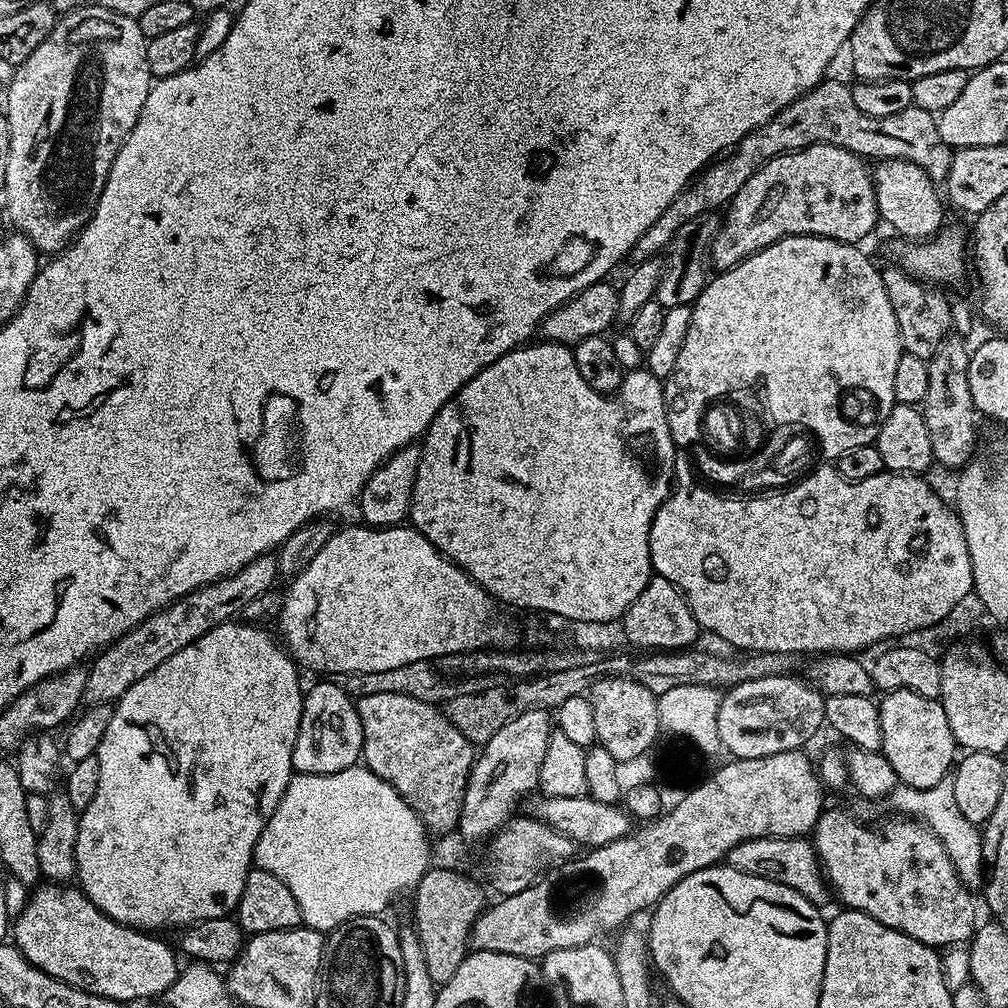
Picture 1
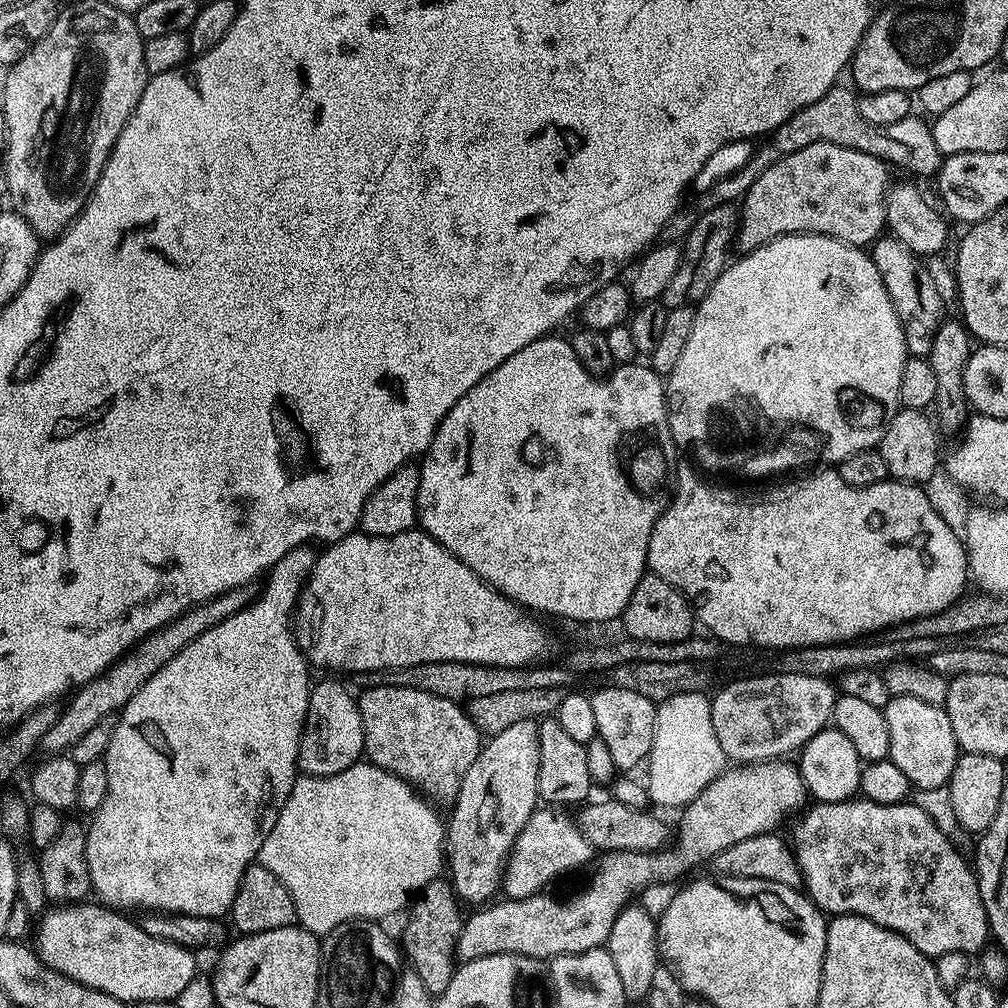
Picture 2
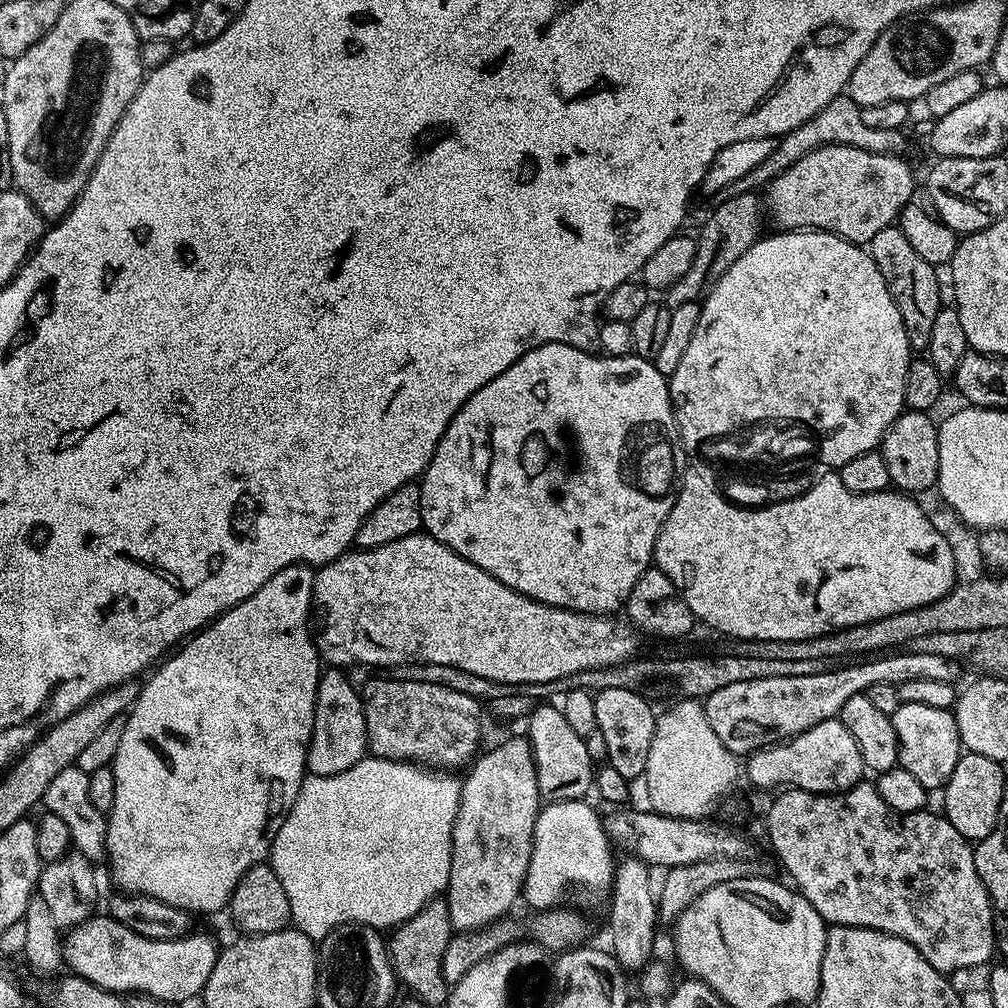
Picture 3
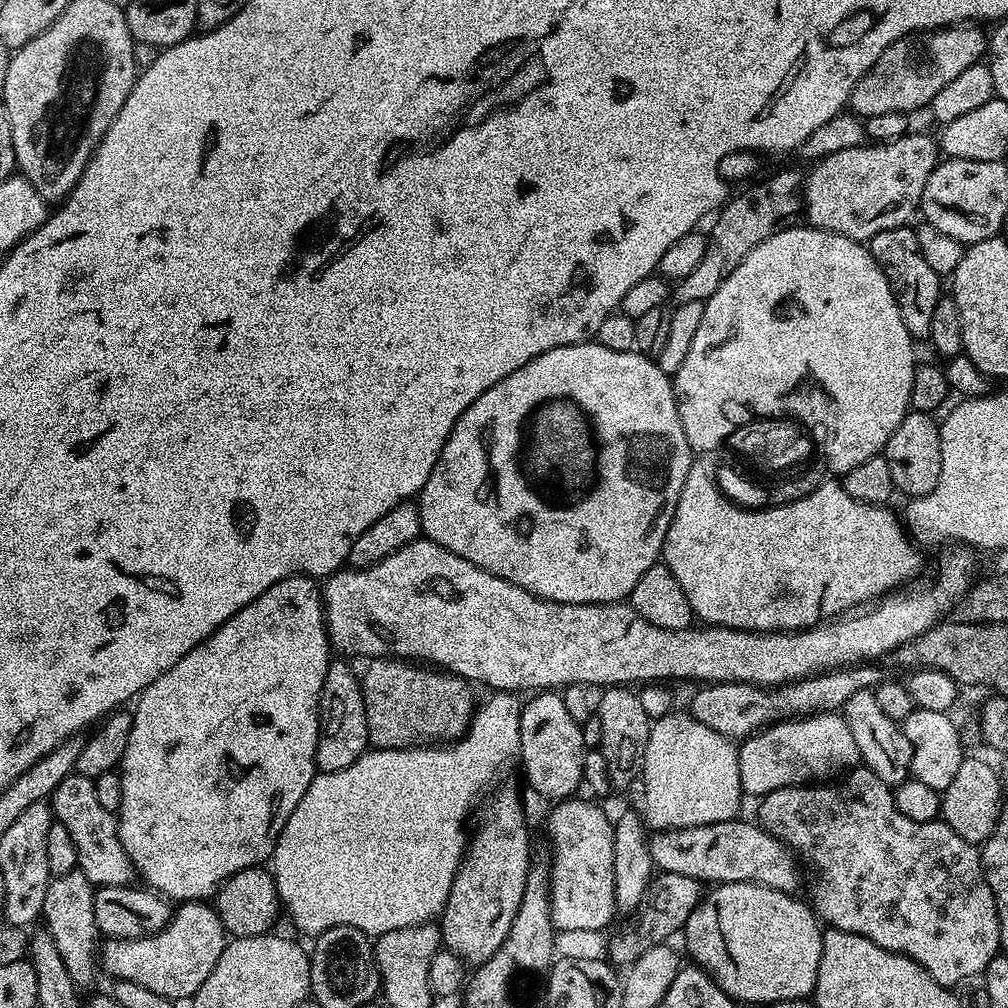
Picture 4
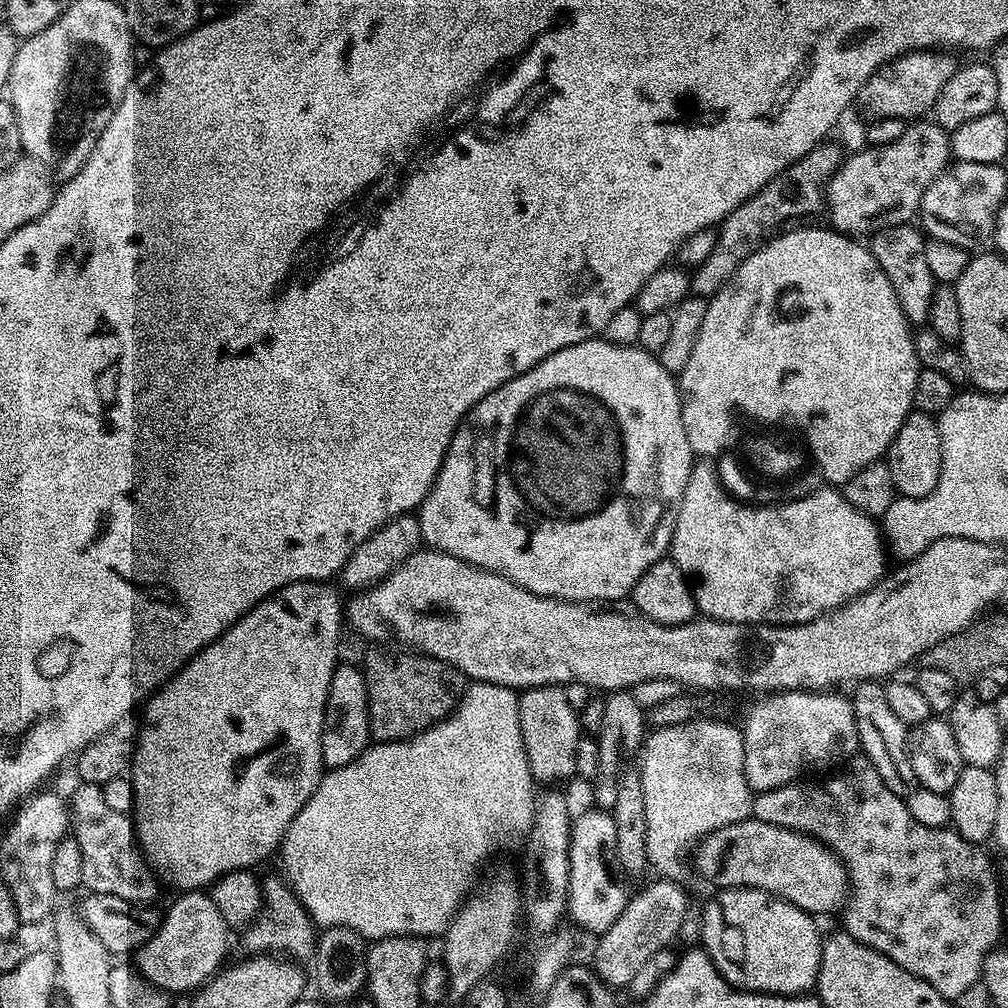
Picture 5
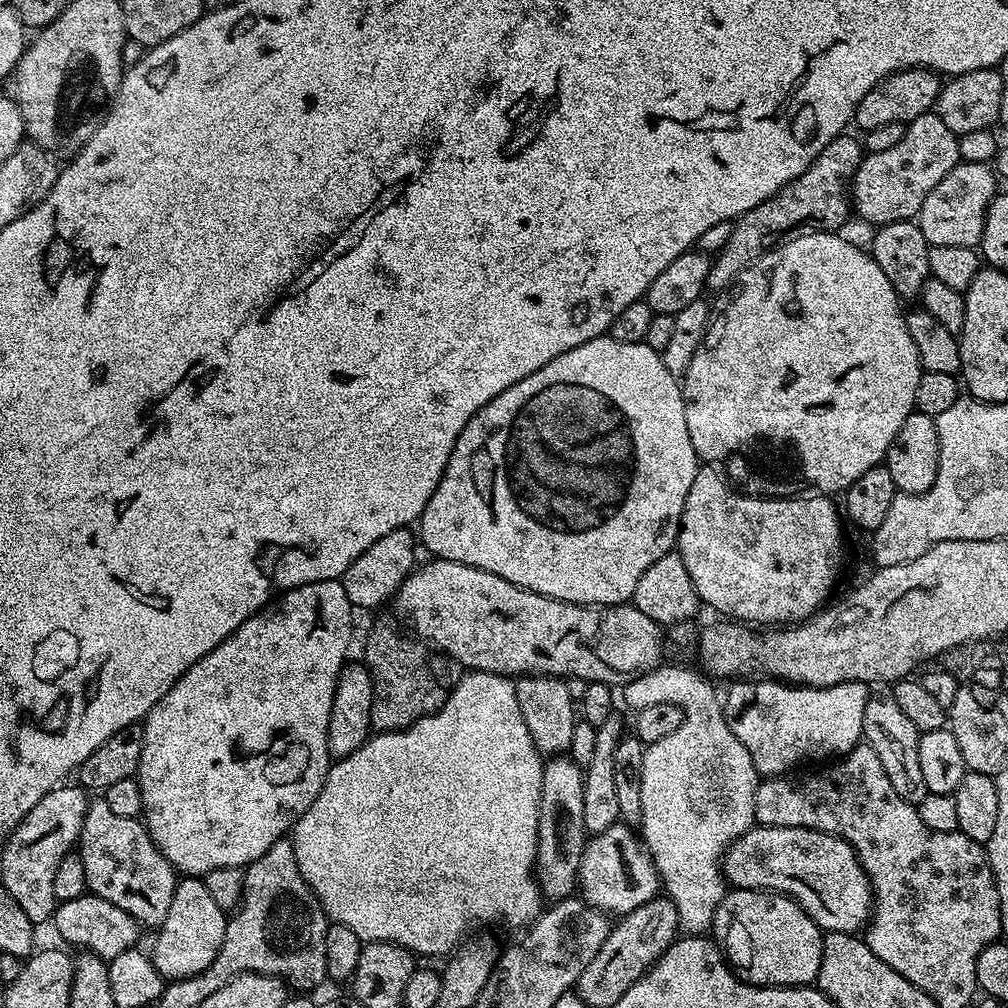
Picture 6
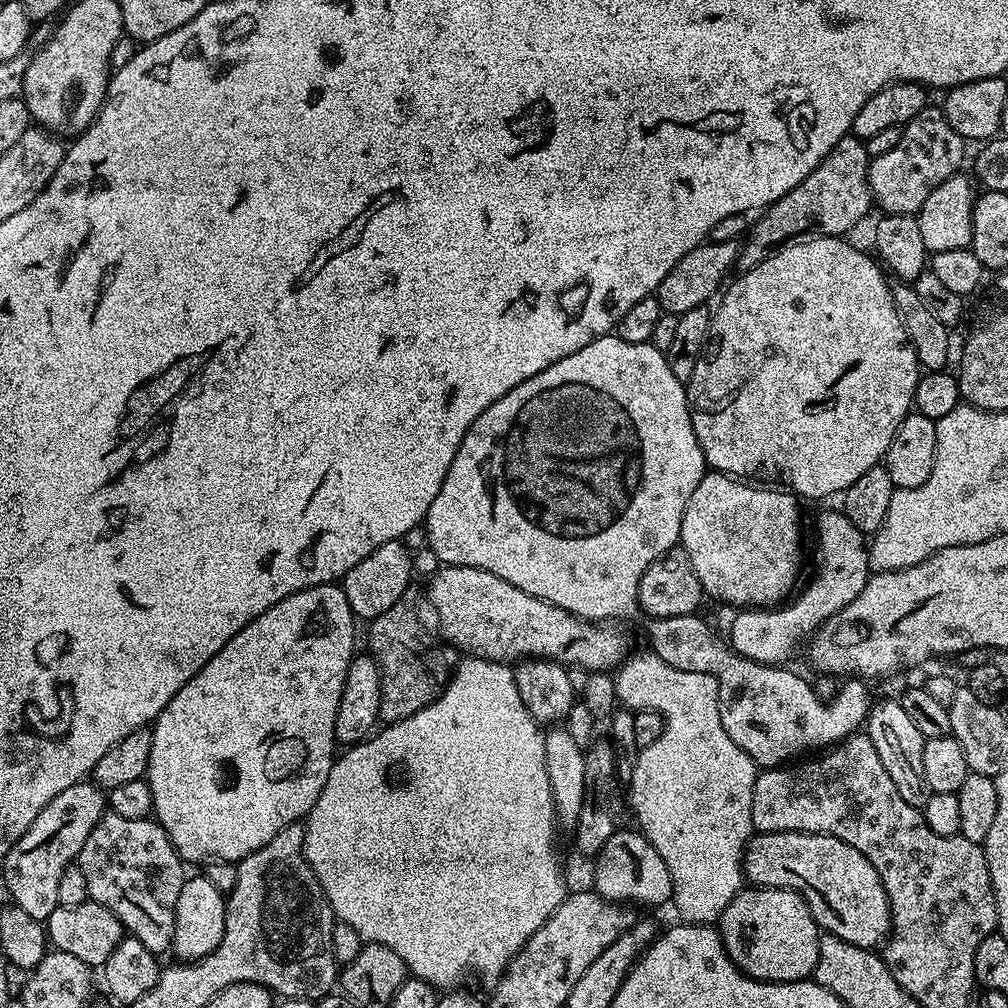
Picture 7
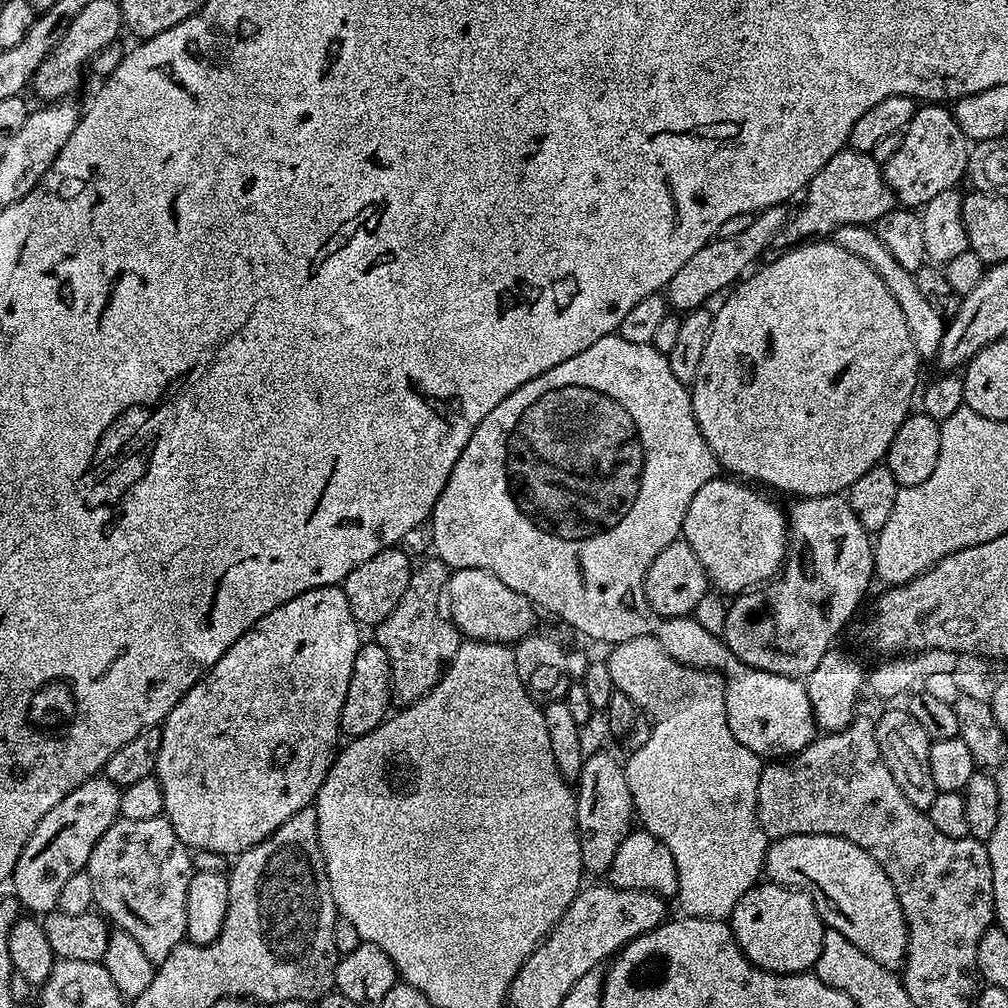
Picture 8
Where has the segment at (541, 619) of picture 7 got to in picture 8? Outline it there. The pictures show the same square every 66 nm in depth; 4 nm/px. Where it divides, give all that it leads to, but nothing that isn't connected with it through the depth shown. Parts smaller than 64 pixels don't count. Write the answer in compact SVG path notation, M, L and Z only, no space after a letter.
M457 568L451 573L446 589L450 597L450 619L461 637L485 640L491 644L515 645L517 640L533 635L537 609L531 600L510 590L499 578L486 570Z

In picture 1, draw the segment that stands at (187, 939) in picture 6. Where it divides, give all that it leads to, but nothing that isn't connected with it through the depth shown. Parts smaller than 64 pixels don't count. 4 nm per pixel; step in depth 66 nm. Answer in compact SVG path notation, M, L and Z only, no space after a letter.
M56 882L41 883L29 895L25 909L18 914L11 925L10 936L16 949L31 964L38 966L38 970L46 970L46 974L70 986L81 988L84 992L93 992L121 1002L127 1002L127 1000L148 1002L153 998L163 997L166 989L180 975L182 967L181 961L176 961L177 953L174 948L172 953L171 946L156 937L159 935L119 924L114 918L102 914L102 910L98 910L98 906L94 906L94 902L90 902L88 895L80 891L79 887L61 886Z

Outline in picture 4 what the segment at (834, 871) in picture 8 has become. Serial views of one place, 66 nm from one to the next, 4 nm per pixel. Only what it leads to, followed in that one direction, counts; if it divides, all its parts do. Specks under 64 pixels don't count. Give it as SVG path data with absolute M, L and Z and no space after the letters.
M737 818L706 826L657 831L648 841L652 863L660 872L686 874L688 878L708 882L710 886L761 884L767 888L777 888L779 892L795 893L795 888L800 884L801 867L796 853L760 827L759 823L751 823Z

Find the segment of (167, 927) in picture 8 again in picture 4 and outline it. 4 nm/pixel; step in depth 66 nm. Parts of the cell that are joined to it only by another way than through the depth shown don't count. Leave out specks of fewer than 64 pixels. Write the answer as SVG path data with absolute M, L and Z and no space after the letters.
M73 774L62 778L62 782L52 791L50 797L52 814L55 823L70 830L74 850L78 850L79 871L86 874L93 886L127 888L133 883L134 869L120 841L118 816L117 813L106 810L106 806L99 804L98 794L94 794L95 785L95 779L91 776Z

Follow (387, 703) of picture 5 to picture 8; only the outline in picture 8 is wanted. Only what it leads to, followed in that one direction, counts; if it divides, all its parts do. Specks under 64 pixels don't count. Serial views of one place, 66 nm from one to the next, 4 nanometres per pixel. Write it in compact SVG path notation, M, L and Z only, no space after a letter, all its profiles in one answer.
M435 558L417 563L406 586L406 594L381 624L375 625L374 642L386 650L392 675L392 704L415 706L440 682L448 663L456 657L462 637L450 619L446 607L446 589L450 579L448 565Z

